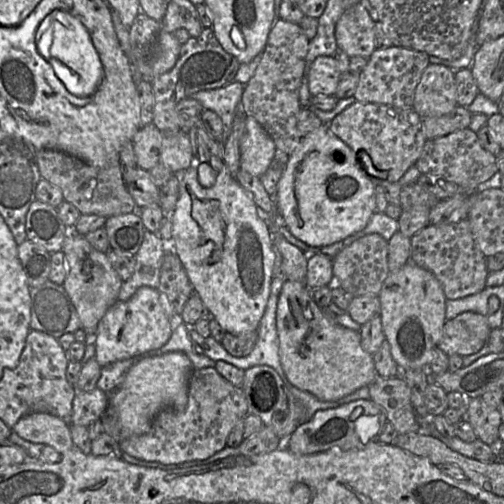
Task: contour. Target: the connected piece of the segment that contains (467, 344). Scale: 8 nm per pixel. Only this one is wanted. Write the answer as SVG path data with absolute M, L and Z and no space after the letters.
M462 312L445 321L442 336L436 346L447 356L468 356L487 344L490 330L488 320L482 314Z

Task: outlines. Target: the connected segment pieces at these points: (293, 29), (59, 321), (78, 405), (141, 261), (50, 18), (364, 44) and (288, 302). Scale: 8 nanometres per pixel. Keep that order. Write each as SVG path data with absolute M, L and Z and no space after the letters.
M278 18L272 25L255 74L245 85L242 95L245 114L254 118L271 136L276 148L289 156L303 138L298 133L297 118L302 109L299 92L309 41L299 24Z
M47 280L38 287L30 288L30 298L30 329L57 339L81 329L77 311L63 285Z
M97 387L88 392L76 390L70 425L88 426L100 419L108 408L109 394Z
M145 231L142 244L135 255L136 265L132 276L123 281L118 301L126 301L142 286L157 289L160 284L162 258L167 243L157 233Z
M65 10L52 11L37 28L36 47L71 94L84 98L94 93L102 75L102 65L91 37L79 19Z
M360 3L347 8L335 27L338 49L349 57L361 56L368 59L377 49L374 25L368 11Z
M286 280L276 315L279 355L289 382L321 401L337 401L368 386L376 375L373 355L361 346L360 332L328 320L312 298L306 284Z

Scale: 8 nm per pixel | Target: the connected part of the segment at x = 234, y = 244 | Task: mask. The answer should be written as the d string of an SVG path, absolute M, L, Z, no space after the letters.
M193 156L193 160L189 168L187 168L182 173L174 174L178 176L179 179L179 198L172 215L172 241L169 243L169 247L172 247L178 255L186 271L188 279L193 286L194 293L197 293L200 296L204 305L208 308L212 316L218 321L220 326L226 332L234 335L239 335L242 333L257 331L267 306L268 298L270 295L271 282L273 279L274 252L270 226L259 216L255 202L244 190L244 188L238 183L237 179L231 175L225 164L217 173L214 185L209 188L203 187L198 181L197 171L201 163L202 162L199 162Z

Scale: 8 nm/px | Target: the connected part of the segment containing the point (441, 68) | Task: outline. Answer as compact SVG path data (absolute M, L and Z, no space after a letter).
M429 64L415 89L412 108L425 118L446 115L457 105L455 72L444 65Z

